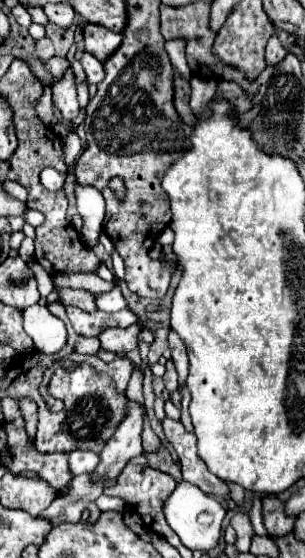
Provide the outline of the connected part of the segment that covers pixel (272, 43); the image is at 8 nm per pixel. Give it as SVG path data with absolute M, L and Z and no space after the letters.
M271 36L269 42L267 42L267 64L269 66L279 64L285 58L285 54L287 54L287 50L281 46L279 38L277 36Z

